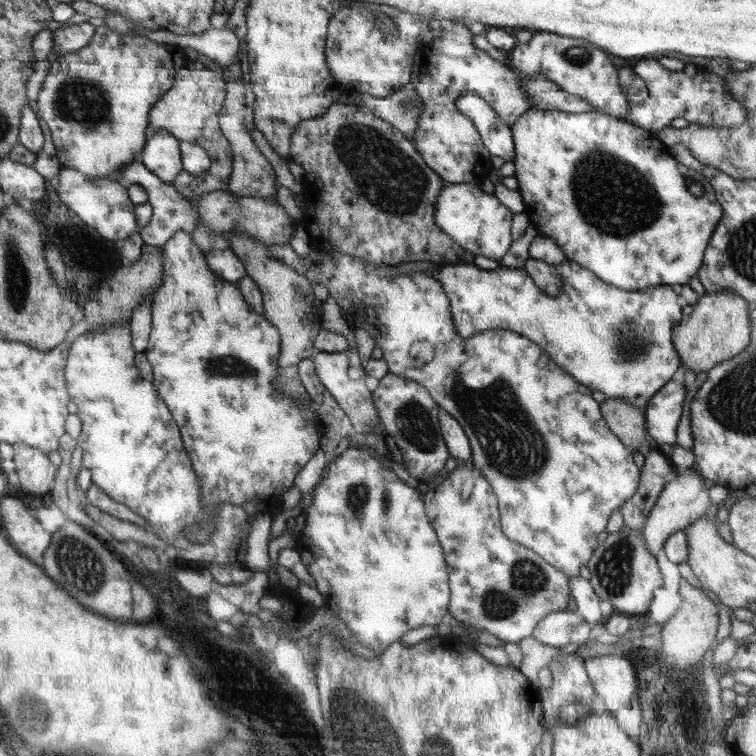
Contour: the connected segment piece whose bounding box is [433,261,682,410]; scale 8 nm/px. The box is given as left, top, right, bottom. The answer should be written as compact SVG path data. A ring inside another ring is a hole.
M570 261L570 268L566 266L560 274L564 274L564 278L572 276L572 298L566 290L558 297L546 294L523 268L511 270L499 266L492 271L473 264L443 264L433 278L439 280L450 299L452 318L460 338L471 338L488 329L516 331L539 343L554 362L584 386L600 390L608 398L626 399L632 406L644 410L680 368L681 360L674 345L674 328L682 318L682 306L678 304L681 296L670 285L651 286L641 291L622 290L573 261Z

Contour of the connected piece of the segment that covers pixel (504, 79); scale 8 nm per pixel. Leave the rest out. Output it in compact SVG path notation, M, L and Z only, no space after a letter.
M452 22L452 30L448 33L443 31L414 56L411 82L420 102L415 147L444 182L475 184L478 175L487 175L493 170L491 154L483 145L475 119L464 116L459 110L458 98L466 93L477 94L496 110L500 121L508 126L516 124L522 114L530 110L531 104L527 92L521 88L519 75L472 44L472 32L466 28L469 23Z

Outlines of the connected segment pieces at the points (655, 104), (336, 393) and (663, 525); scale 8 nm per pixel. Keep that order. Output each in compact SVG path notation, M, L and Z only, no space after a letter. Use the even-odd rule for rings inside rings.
M650 57L640 59L634 66L634 72L644 80L649 95L644 102L634 105L626 113L624 120L656 133L666 129L676 118L684 118L688 123L714 128L732 128L748 122L748 111L727 91L725 79L720 74L708 70L702 65L685 63L682 71L669 71Z
M348 349L337 353L318 351L312 360L320 382L322 382L326 390L337 400L342 410L349 416L354 432L370 433L375 428L375 424L381 422L377 408L374 408L375 402L372 402L372 394L366 388L363 376L360 377L360 380L350 380L348 378L348 368L362 364L362 357L359 352L355 349Z
M676 469L675 479L668 482L666 488L662 490L661 496L648 513L646 523L641 530L642 537L645 538L648 548L653 555L658 556L658 552L663 549L667 538L676 534L678 530L685 531L692 524L698 522L702 514L713 506L711 496L708 496L708 486L710 481L706 482L698 471L692 469Z

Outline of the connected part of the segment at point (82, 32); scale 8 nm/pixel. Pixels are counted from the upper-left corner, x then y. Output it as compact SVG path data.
M89 22L60 27L52 31L54 50L59 53L59 57L64 57L68 53L76 53L92 41L94 31L95 27Z

